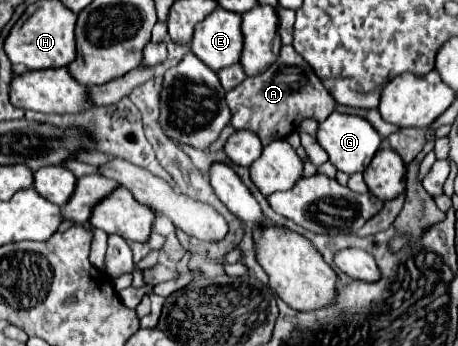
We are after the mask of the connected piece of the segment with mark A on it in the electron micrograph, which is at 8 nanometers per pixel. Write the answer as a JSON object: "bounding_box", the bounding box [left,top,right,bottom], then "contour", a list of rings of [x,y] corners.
{"bounding_box":[225,45,337,145],"contour":[[[291,45],[281,47],[277,61],[265,73],[247,77],[243,83],[231,89],[225,99],[231,109],[229,125],[233,129],[249,129],[257,133],[263,145],[287,137],[287,127],[295,127],[299,121],[305,119],[301,115],[303,107],[323,107],[323,119],[327,119],[327,113],[335,111],[337,105],[319,81],[319,77],[307,65],[307,61],[303,61],[303,57],[299,57]]]}

